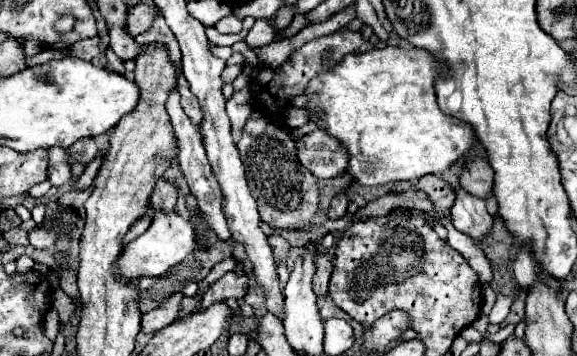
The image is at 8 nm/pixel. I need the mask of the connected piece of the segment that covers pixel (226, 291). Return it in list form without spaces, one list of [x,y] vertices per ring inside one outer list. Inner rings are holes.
[[[227,272],[223,278],[219,278],[203,296],[201,308],[213,306],[213,302],[229,300],[229,298],[243,298],[247,286],[247,276],[235,276],[233,272]]]

